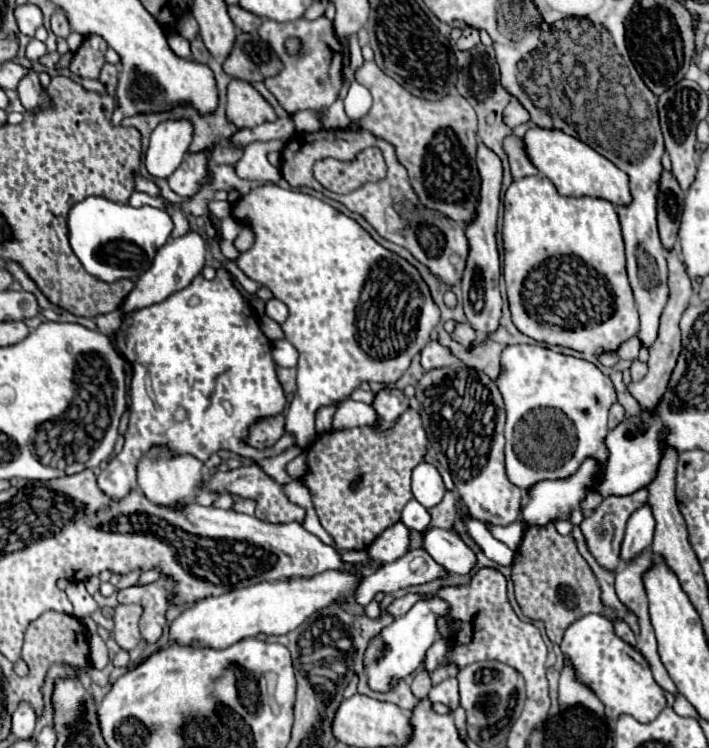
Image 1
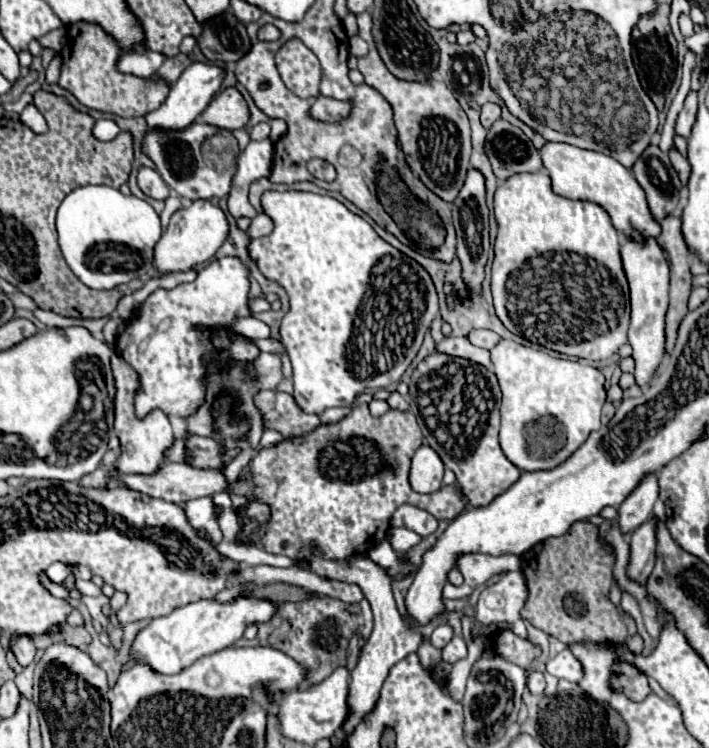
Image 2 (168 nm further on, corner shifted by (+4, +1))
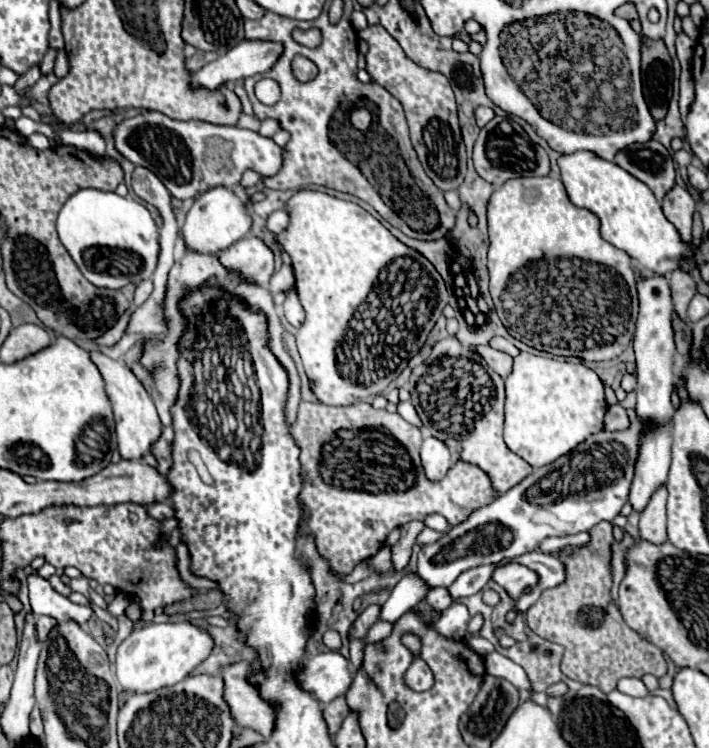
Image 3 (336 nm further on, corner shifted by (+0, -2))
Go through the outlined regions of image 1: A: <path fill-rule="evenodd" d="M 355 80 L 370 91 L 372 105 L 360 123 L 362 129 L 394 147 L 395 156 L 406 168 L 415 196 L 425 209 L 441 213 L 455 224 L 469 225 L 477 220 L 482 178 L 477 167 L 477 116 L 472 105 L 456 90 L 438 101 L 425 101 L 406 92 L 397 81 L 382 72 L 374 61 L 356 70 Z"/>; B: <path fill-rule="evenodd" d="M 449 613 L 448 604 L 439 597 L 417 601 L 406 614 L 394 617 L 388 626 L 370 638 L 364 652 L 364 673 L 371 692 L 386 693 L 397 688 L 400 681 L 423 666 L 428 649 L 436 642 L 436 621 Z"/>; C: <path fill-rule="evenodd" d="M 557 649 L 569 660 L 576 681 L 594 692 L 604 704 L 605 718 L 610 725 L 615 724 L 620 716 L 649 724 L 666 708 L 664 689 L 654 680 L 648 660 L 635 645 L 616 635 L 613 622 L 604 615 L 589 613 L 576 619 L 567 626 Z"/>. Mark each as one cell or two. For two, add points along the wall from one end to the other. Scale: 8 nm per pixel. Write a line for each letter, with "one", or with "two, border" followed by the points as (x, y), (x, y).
A: one
B: one
C: one

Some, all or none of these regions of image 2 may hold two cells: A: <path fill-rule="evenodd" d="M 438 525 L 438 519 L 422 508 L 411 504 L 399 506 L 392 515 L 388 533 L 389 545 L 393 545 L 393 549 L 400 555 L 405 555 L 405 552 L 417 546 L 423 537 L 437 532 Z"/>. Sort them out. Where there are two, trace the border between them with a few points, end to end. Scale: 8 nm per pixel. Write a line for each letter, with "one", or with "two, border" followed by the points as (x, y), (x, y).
A: two, border (391, 527), (408, 527), (423, 536)

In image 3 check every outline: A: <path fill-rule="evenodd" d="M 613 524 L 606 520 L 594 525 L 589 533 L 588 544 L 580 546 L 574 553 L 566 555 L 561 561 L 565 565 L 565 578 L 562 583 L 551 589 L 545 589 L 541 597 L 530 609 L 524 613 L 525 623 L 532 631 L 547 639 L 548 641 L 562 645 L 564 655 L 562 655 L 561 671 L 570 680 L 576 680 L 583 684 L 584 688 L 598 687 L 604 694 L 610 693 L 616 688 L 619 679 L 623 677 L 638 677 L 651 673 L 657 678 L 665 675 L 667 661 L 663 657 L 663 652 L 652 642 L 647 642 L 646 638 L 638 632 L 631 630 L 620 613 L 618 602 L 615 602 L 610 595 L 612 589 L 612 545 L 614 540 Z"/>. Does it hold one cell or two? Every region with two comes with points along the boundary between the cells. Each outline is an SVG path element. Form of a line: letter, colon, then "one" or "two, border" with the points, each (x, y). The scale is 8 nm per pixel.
A: one

